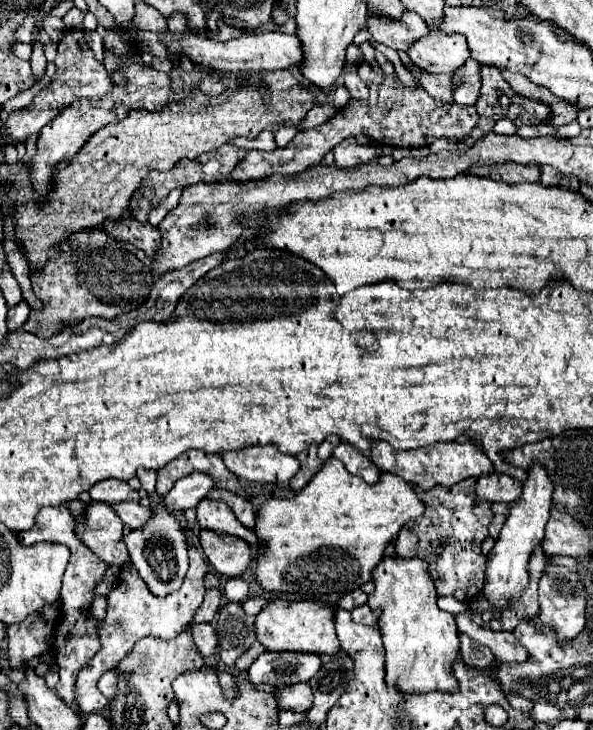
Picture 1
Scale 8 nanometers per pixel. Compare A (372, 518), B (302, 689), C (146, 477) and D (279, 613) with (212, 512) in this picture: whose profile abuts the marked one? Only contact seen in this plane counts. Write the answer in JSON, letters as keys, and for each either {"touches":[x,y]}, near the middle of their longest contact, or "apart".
{"A":{"touches":[257,539]},"B":"apart","C":"apart","D":"apart"}

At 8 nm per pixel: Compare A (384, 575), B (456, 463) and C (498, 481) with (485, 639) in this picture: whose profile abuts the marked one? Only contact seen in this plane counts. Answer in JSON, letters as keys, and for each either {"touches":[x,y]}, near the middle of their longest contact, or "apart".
{"A":{"touches":[456,624]},"B":"apart","C":"apart"}

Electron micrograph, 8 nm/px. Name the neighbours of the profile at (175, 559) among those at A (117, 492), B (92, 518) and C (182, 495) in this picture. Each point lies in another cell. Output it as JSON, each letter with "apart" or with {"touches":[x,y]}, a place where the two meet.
{"A":"apart","B":{"touches":[126,548]},"C":{"touches":[168,509]}}

